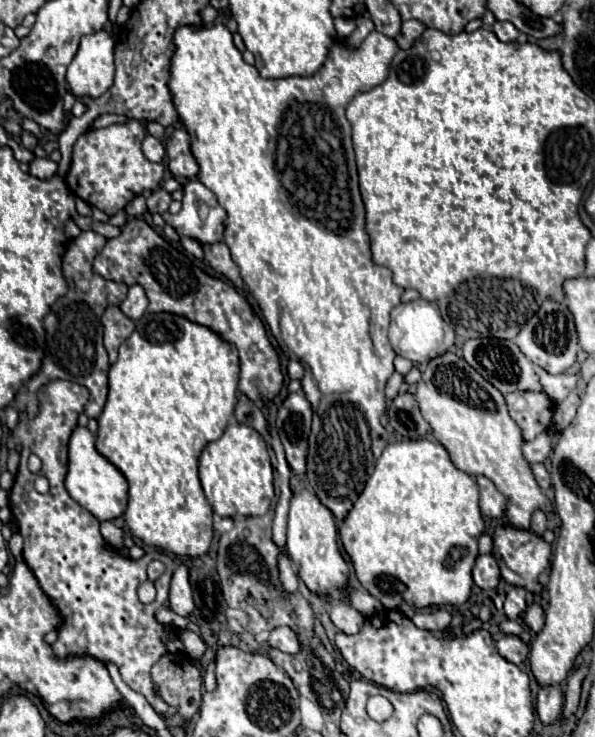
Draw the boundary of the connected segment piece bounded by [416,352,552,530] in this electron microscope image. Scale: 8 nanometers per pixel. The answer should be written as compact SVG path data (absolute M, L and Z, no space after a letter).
M446 352L444 356L438 356L438 358L430 360L426 370L422 372L422 380L418 382L416 400L420 404L424 420L434 430L432 432L434 438L450 452L452 462L462 472L466 472L470 476L490 478L496 484L496 488L506 496L506 500L508 500L508 516L506 518L508 518L510 526L528 530L530 516L536 510L542 510L546 514L552 512L552 502L542 494L542 490L536 484L536 478L530 470L530 464L522 456L522 444L524 444L522 428L510 418L504 396L490 382L486 382L470 364L466 364L462 358L458 358L452 352Z

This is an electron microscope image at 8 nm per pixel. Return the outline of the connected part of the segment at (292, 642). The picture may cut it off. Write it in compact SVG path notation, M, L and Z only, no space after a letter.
M274 628L270 632L270 638L268 638L268 644L282 650L282 652L288 652L288 654L296 654L298 648L300 648L300 642L296 638L296 634L290 630L290 628Z

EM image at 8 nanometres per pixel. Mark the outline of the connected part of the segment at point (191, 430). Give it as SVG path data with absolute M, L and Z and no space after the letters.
M146 312L140 320L136 320L136 328L132 332L132 336L120 346L120 352L118 352L118 360L116 364L110 366L110 372L108 372L108 402L98 418L98 438L96 438L96 448L102 456L106 456L128 480L130 484L130 498L128 498L128 508L124 512L124 520L132 532L132 536L144 540L148 546L158 546L166 552L172 552L176 556L202 556L208 548L210 548L210 542L212 542L212 536L214 536L214 530L212 530L212 508L206 498L204 498L204 490L200 486L200 478L198 478L198 458L200 458L200 452L202 448L208 444L208 442L214 442L218 440L226 426L228 426L228 420L230 416L234 414L234 406L238 402L236 398L236 390L238 390L238 374L240 374L240 362L238 362L238 352L236 352L236 346L226 342L224 338L220 338L216 332L212 332L208 326L202 326L202 324L196 324L196 322L190 322L188 318L184 316L178 316L178 314L170 314L170 312L158 312L158 314L152 314L152 312Z

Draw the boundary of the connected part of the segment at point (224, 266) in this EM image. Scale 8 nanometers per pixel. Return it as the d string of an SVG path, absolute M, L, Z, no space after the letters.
M220 242L220 244L208 244L208 248L204 248L204 254L206 254L208 264L210 264L216 272L224 274L224 276L236 286L236 290L242 290L242 288L244 288L244 282L242 282L242 278L240 278L238 266L236 266L234 260L230 258L230 250L228 250L228 246L226 246L224 242Z

